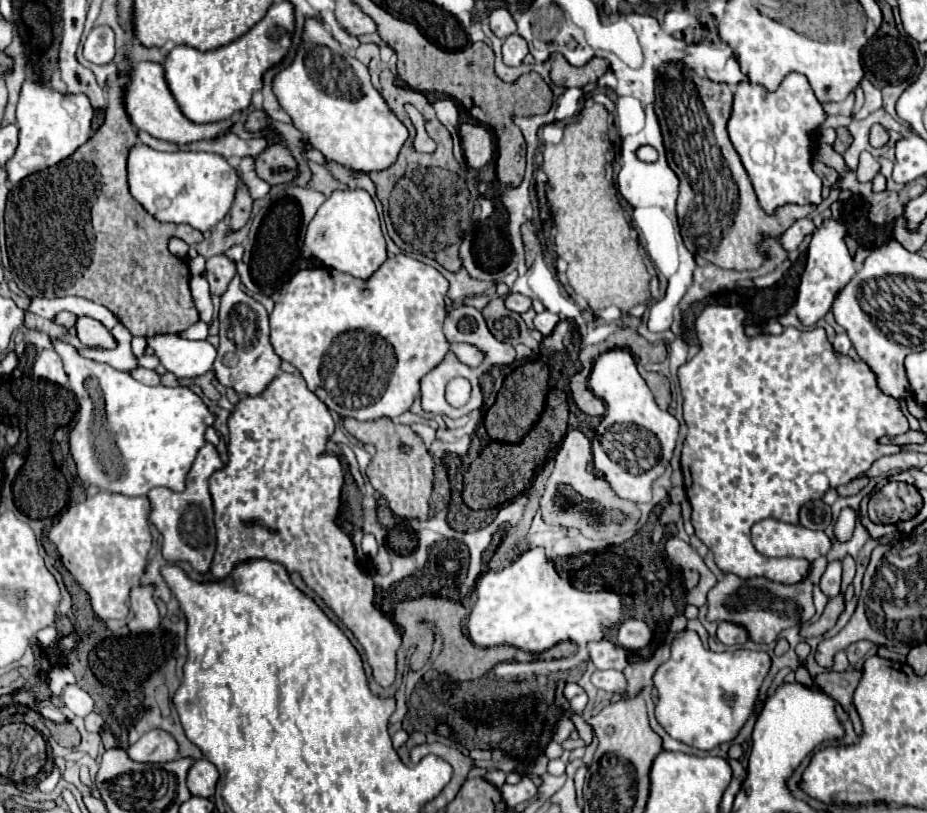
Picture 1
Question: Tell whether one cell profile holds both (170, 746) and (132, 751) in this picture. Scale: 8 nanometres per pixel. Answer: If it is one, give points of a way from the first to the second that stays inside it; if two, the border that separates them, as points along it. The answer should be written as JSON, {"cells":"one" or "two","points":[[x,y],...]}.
{"cells":"one","points":[[152,741]]}

